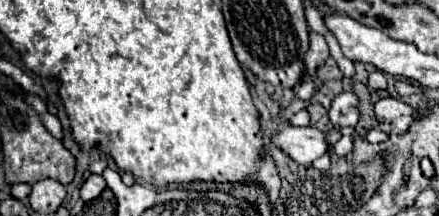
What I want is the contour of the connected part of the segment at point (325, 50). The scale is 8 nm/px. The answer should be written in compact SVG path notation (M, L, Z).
M309 33L309 53L305 57L305 75L309 77L319 65L325 63L325 59L329 57L329 47L323 35L319 33Z

